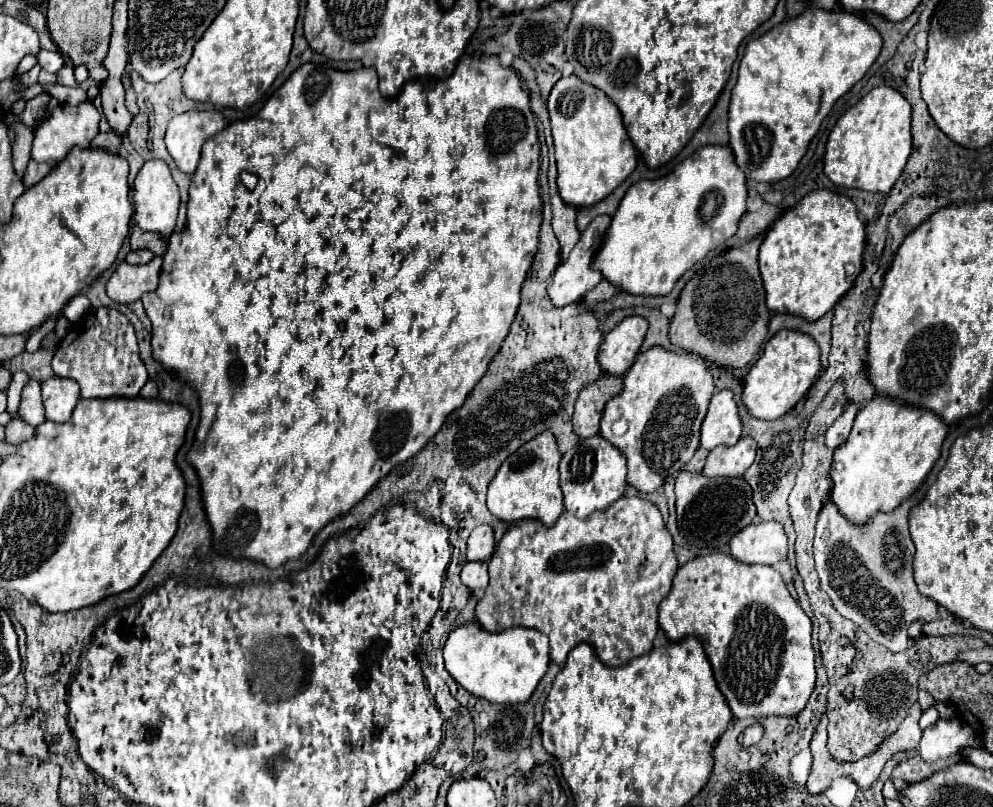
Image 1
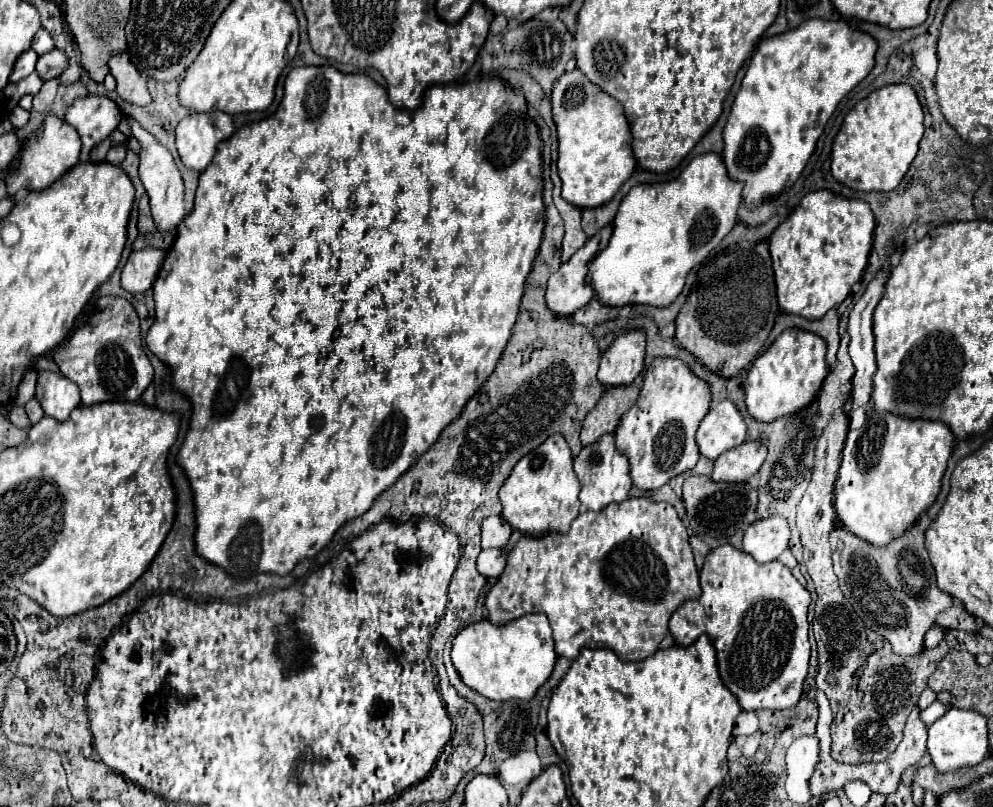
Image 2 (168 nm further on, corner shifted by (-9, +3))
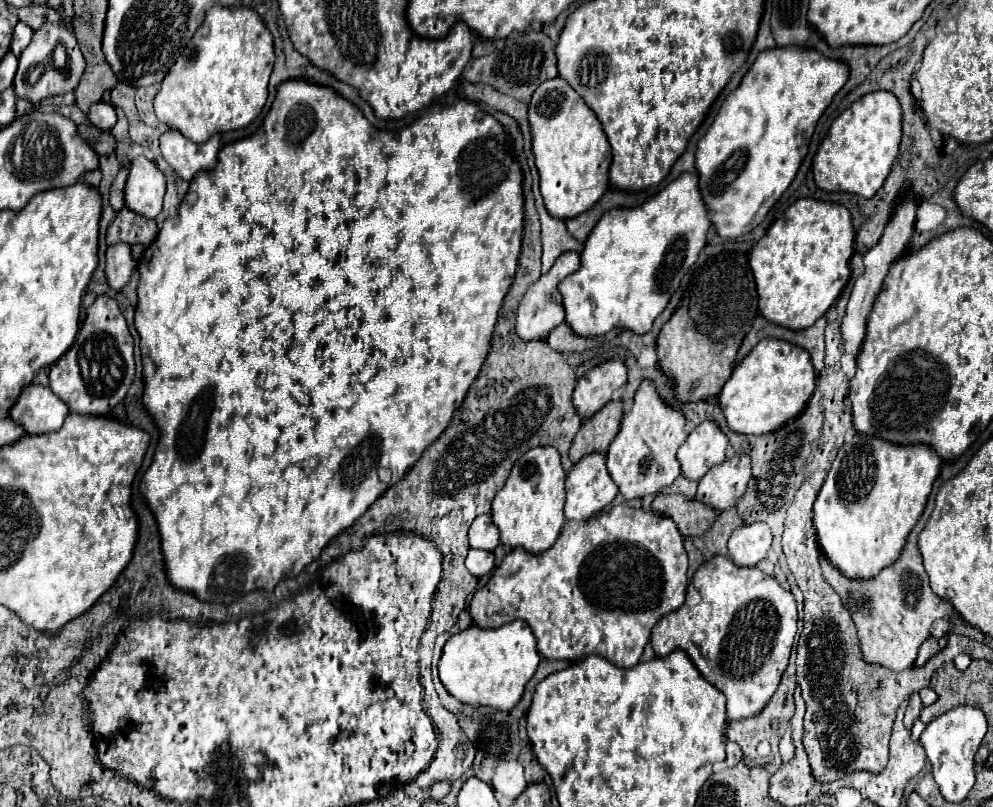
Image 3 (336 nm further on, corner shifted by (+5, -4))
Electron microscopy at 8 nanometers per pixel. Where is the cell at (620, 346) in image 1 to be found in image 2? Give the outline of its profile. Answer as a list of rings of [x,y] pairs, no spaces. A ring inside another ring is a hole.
[[[640,329],[622,333],[600,359],[598,381],[604,385],[630,385],[644,369],[646,337]]]

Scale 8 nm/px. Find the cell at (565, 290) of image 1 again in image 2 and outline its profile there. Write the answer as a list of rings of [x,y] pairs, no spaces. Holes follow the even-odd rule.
[[[612,225],[602,227],[592,239],[586,241],[584,247],[580,247],[580,249],[572,255],[572,259],[570,259],[568,263],[560,265],[560,269],[550,277],[548,289],[546,289],[546,303],[548,303],[548,307],[550,307],[554,313],[558,313],[558,315],[572,315],[572,313],[576,313],[576,309],[584,307],[584,305],[594,297],[594,289],[592,289],[592,285],[588,283],[588,265],[590,265],[590,261],[606,247],[606,243],[608,243],[610,237],[612,237]]]

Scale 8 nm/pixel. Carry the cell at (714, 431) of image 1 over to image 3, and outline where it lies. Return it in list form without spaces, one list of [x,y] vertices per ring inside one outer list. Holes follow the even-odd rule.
[[[706,420],[698,424],[678,450],[682,476],[688,480],[700,480],[710,466],[722,464],[726,460],[726,446],[728,438],[722,434],[716,422]]]

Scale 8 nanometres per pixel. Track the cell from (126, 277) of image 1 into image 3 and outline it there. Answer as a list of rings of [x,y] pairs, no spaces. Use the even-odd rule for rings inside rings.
[[[128,244],[108,246],[104,274],[106,274],[106,280],[108,280],[110,288],[122,290],[128,284],[134,268],[136,268],[136,262],[132,260]]]

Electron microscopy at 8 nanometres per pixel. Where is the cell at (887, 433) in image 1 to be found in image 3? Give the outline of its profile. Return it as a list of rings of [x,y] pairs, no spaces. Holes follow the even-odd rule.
[[[856,434],[846,442],[828,472],[828,478],[814,502],[814,528],[820,550],[846,578],[870,580],[880,570],[890,566],[902,552],[910,530],[916,526],[926,500],[932,492],[932,484],[940,472],[940,456],[928,446],[894,446],[890,442]]]

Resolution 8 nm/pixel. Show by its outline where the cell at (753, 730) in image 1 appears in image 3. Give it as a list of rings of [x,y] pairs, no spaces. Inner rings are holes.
[[[728,742],[726,744],[726,764],[728,766],[736,766],[742,760],[742,750],[736,742]]]

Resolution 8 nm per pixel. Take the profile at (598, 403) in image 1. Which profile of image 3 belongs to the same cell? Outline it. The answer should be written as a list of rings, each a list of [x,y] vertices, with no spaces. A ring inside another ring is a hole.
[[[608,402],[602,412],[594,414],[588,420],[582,420],[580,432],[576,434],[572,446],[570,446],[570,460],[576,464],[582,456],[592,452],[608,452],[608,446],[618,434],[620,422],[624,416],[622,402]]]

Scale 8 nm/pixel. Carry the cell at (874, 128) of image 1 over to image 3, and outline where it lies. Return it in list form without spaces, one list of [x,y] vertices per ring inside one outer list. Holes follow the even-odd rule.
[[[878,90],[862,96],[858,102],[854,102],[850,108],[846,108],[830,126],[828,136],[818,146],[814,160],[812,160],[812,174],[818,188],[826,192],[850,192],[858,194],[862,198],[872,198],[884,184],[890,166],[894,158],[898,156],[900,146],[900,134],[902,134],[902,108],[894,94]]]

